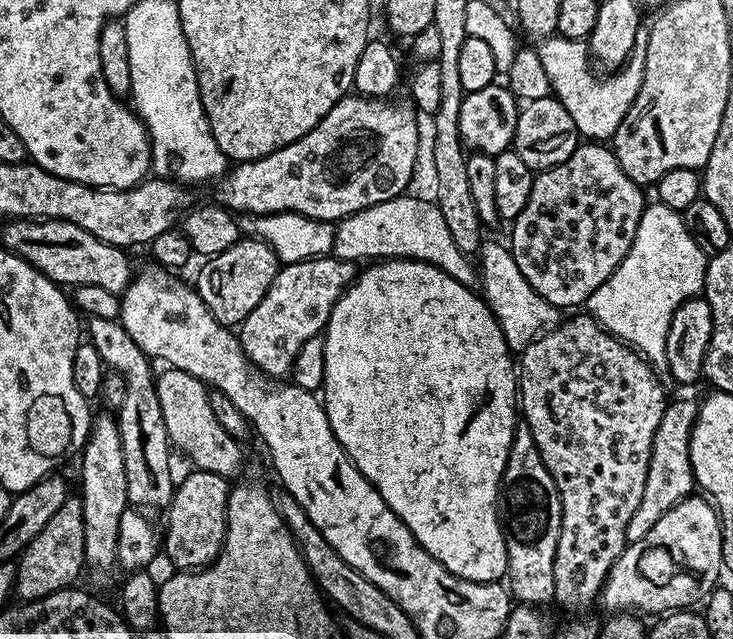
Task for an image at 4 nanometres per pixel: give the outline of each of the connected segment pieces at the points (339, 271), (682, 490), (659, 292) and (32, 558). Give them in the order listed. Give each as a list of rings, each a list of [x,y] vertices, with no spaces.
[[[331,255],[283,265],[277,271],[270,290],[266,290],[266,298],[262,298],[262,302],[258,302],[244,323],[239,325],[240,346],[248,356],[249,364],[265,377],[287,377],[298,350],[302,350],[307,340],[321,335],[328,327],[328,319],[338,298],[357,275],[356,264],[335,259]]]
[[[696,400],[665,403],[662,422],[658,422],[658,430],[654,434],[654,446],[646,474],[646,490],[642,490],[642,502],[638,502],[638,510],[634,510],[634,518],[630,518],[629,541],[643,538],[650,531],[650,526],[654,526],[654,522],[658,522],[662,514],[666,514],[666,510],[673,508],[678,501],[693,495],[694,477],[690,460],[690,440],[697,411]]]
[[[663,206],[645,207],[638,234],[622,262],[590,294],[587,315],[593,316],[610,335],[632,345],[649,364],[667,369],[666,338],[674,310],[682,302],[699,297],[704,290],[704,275],[709,257],[686,230],[681,213]]]
[[[69,495],[66,502],[62,502],[62,510],[42,526],[42,534],[34,538],[27,548],[20,553],[16,567],[15,595],[21,601],[41,600],[64,588],[71,588],[77,583],[80,571],[85,571],[84,558],[84,519],[82,518],[82,502],[79,495]]]

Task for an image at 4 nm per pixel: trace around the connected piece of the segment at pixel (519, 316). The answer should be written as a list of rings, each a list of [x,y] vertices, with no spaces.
[[[481,243],[478,259],[480,259],[480,284],[484,287],[483,298],[488,303],[489,310],[495,314],[509,349],[519,354],[545,329],[557,323],[557,309],[553,308],[550,302],[546,302],[546,298],[542,298],[542,294],[538,294],[538,290],[534,290],[530,282],[526,282],[522,270],[518,270],[518,262],[514,262],[511,247],[507,243]]]

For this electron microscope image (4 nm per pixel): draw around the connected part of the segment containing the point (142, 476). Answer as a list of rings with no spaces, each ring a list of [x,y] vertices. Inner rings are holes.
[[[89,316],[86,320],[86,336],[98,350],[105,365],[111,371],[122,374],[126,382],[126,398],[122,398],[122,406],[118,409],[118,423],[122,454],[126,458],[126,494],[129,505],[141,510],[167,509],[174,491],[173,453],[170,451],[166,426],[162,422],[162,410],[158,406],[156,376],[152,372],[153,361],[136,345],[134,338],[126,334],[119,320]]]

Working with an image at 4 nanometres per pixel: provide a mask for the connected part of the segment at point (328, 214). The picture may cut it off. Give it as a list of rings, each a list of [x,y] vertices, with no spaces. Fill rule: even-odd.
[[[349,94],[302,138],[282,146],[257,160],[242,160],[229,167],[219,181],[219,203],[233,214],[273,216],[279,212],[297,212],[312,220],[335,222],[366,206],[386,202],[409,191],[408,183],[416,172],[416,159],[420,156],[420,124],[418,113],[411,103],[395,104],[392,98],[373,98]]]

